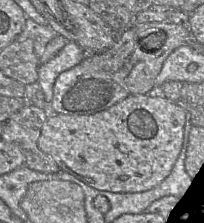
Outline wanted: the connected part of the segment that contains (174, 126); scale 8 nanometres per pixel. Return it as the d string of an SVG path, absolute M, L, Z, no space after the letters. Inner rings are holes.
M155 92L149 93L147 95L130 94L112 107L92 115L57 114L50 113L49 111L49 116L41 129L41 133L38 139L38 147L42 152L50 156L61 170L72 175L77 180L87 184L94 189L100 191L109 191L112 193L144 192L159 185L169 175L174 163L176 162L183 144L185 115L185 109L165 98L161 94L156 94Z

